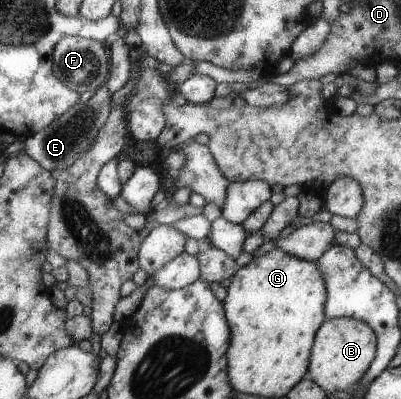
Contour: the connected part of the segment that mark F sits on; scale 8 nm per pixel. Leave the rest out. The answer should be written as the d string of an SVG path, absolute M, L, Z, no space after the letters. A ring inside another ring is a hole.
M71 35L61 37L50 54L51 74L69 90L80 95L83 92L94 93L103 86L109 76L109 54L105 43Z

